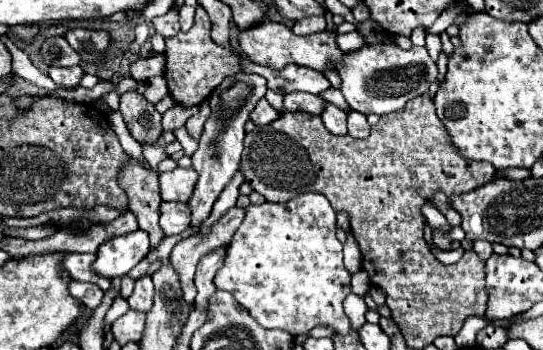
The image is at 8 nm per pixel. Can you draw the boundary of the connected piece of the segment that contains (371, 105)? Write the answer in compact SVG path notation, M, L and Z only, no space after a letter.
M397 44L363 46L357 54L345 54L337 68L341 76L341 92L351 110L361 114L389 114L401 110L409 100L429 92L431 84L437 84L437 64L429 56L425 46L413 46L409 50Z

